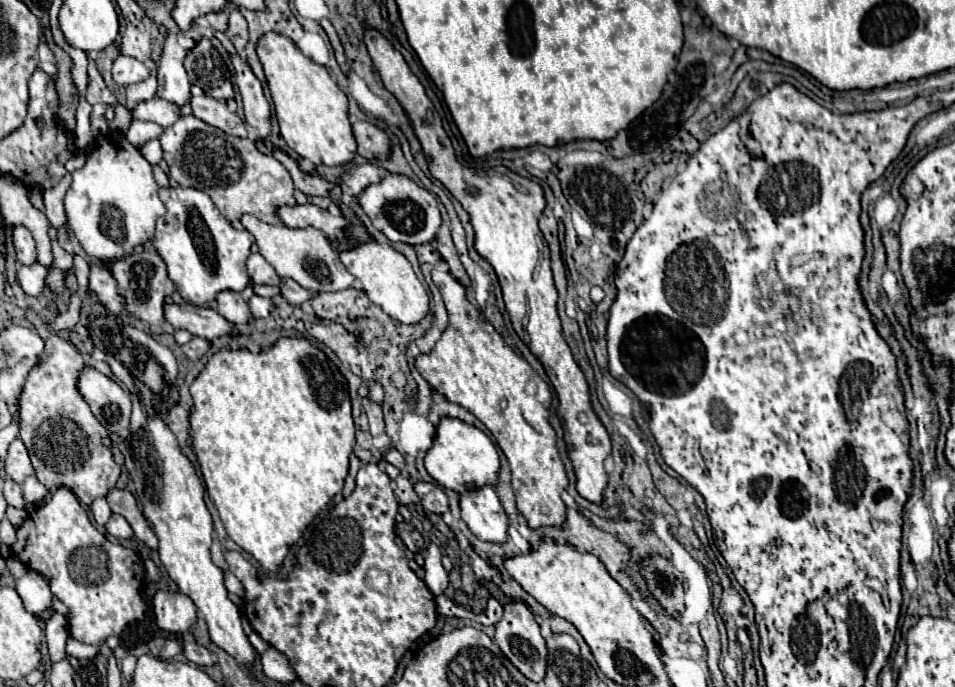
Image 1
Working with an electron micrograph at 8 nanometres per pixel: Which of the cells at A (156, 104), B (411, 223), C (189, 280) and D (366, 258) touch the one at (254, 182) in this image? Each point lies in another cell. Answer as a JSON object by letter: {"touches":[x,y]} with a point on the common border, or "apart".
{"A":{"touches":[173,123]},"B":"apart","C":{"touches":[210,197]},"D":"apart"}

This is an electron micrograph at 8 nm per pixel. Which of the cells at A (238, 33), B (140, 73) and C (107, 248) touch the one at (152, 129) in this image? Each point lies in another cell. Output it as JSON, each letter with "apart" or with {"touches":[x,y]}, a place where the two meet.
{"A":"apart","B":"apart","C":{"touches":[131,142]}}

